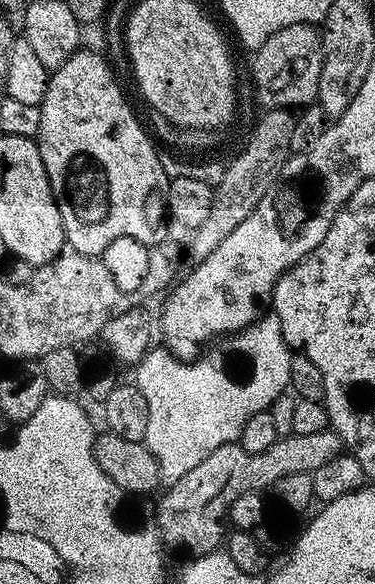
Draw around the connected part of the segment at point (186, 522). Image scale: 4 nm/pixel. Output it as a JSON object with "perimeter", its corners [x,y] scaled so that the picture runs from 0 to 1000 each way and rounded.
{"perimeter":[[[883,736],[749,747],[720,771],[699,771],[699,777],[667,777],[645,771],[635,757],[581,764],[581,771],[517,798],[517,805],[435,837],[437,851],[411,875],[427,921],[451,940],[504,938],[515,954],[573,945],[600,930],[608,875],[629,853],[659,842],[701,844],[704,836],[733,837],[741,818],[797,808],[829,810],[909,777],[907,745]]]}

